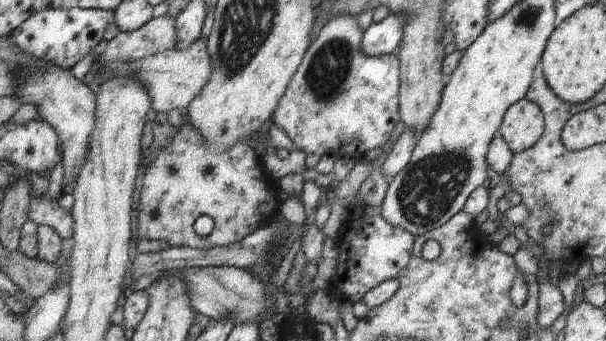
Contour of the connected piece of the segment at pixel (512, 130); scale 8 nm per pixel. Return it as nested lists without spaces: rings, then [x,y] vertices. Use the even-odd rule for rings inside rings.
[[[521,99],[505,112],[498,133],[513,154],[529,150],[541,138],[544,116],[537,103]]]

